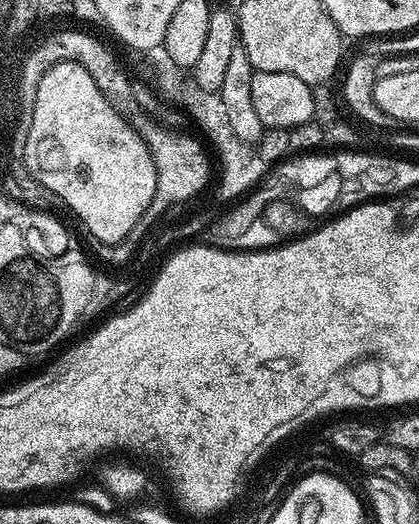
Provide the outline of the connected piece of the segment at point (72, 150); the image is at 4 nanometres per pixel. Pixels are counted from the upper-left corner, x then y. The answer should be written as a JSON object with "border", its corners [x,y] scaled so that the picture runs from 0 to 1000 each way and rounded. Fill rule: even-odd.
{"border":[[[191,120],[129,124],[91,155],[86,223],[69,235],[67,303],[72,326],[98,334],[126,361],[136,382],[155,387],[200,424],[203,443],[243,464],[282,464],[310,445],[339,406],[358,391],[372,359],[372,324],[358,284],[327,254],[253,193],[243,170],[224,162],[224,147]]]}

